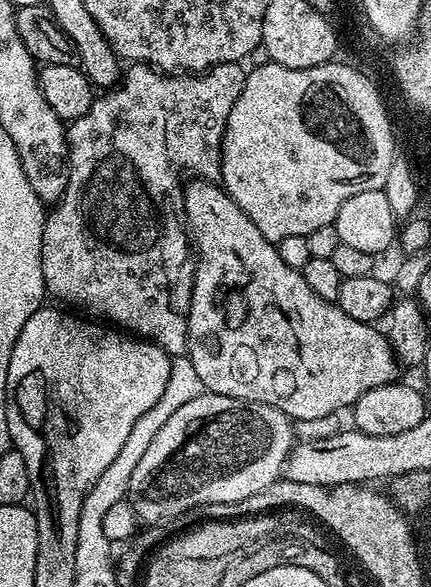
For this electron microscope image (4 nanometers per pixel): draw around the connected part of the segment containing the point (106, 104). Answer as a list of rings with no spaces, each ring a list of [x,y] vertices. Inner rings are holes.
[[[243,63],[219,64],[199,74],[165,74],[150,64],[127,65],[122,79],[115,88],[97,95],[90,110],[82,118],[67,125],[68,133],[68,181],[62,198],[44,217],[42,230],[42,278],[49,297],[57,296],[59,303],[71,306],[84,314],[91,314],[112,326],[119,326],[141,340],[157,344],[163,352],[175,358],[183,356],[188,350],[188,303],[192,297],[192,273],[190,267],[190,236],[186,231],[184,218],[184,184],[180,180],[180,171],[189,168],[192,174],[205,180],[215,181],[220,174],[222,158],[222,138],[226,130],[226,118],[242,94],[246,68]]]

